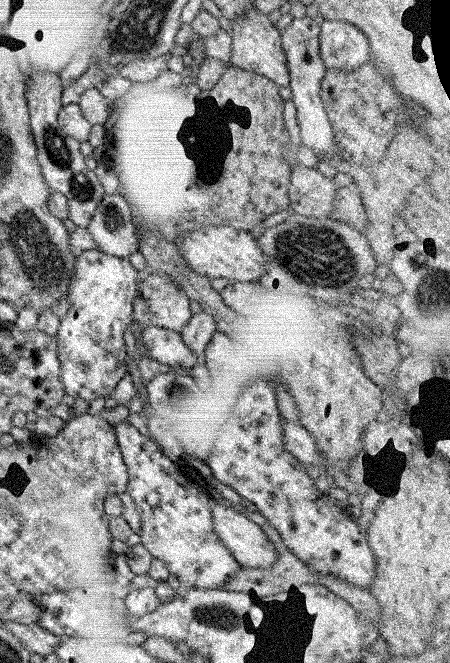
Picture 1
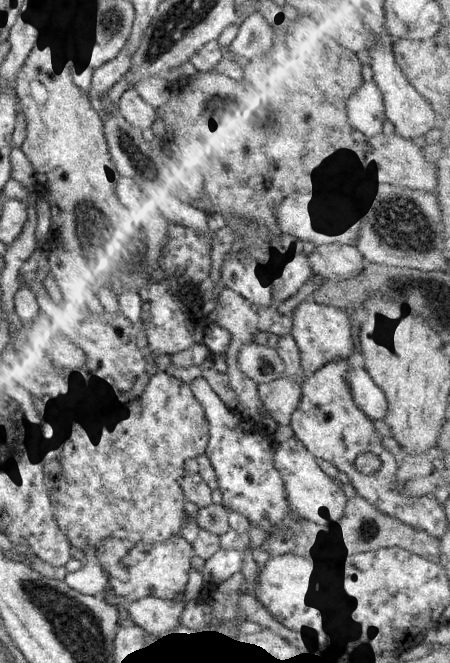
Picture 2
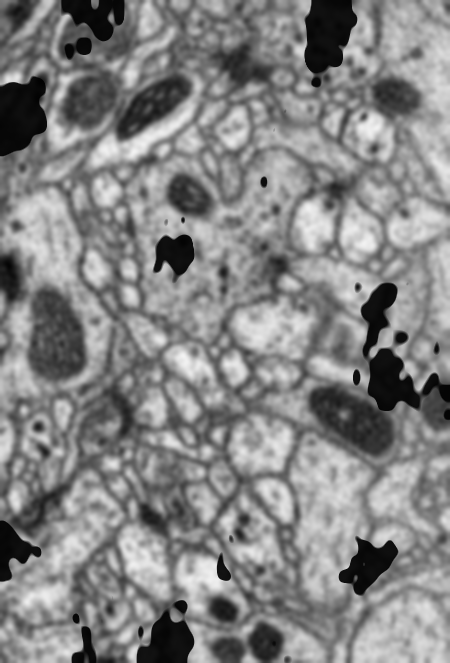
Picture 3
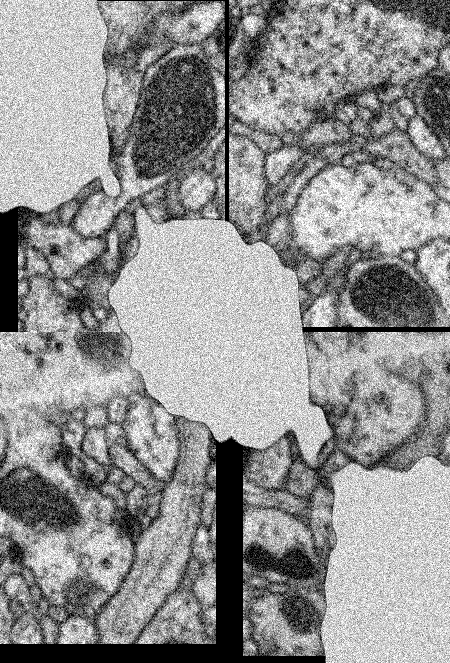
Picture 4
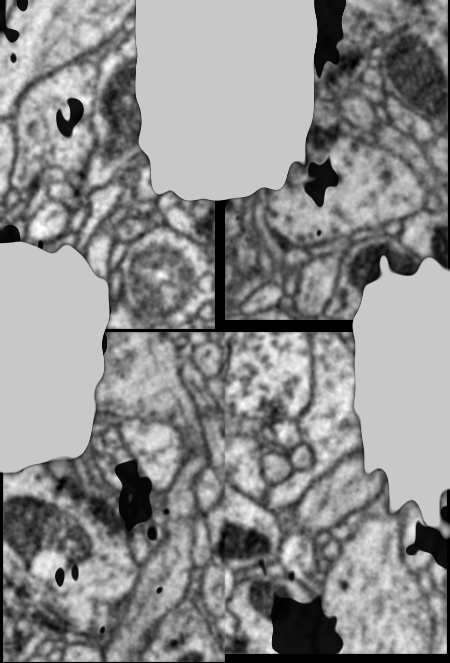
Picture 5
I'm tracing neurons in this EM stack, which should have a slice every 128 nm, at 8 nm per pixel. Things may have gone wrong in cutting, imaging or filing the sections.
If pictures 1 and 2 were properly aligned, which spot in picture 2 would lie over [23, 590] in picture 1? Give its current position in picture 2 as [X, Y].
[104, 554]

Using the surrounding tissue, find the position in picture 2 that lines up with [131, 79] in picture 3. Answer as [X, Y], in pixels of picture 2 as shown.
[152, 0]

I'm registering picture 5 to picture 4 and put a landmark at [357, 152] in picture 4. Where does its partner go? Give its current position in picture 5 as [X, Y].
[329, 127]

